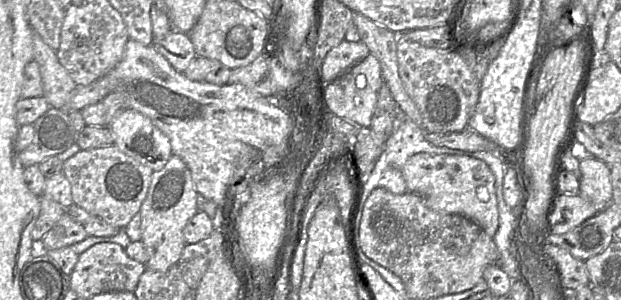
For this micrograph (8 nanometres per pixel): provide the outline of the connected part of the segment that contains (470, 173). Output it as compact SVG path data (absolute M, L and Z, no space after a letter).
M420 152L412 155L407 160L403 166L403 176L407 184L407 192L422 196L430 208L440 212L465 216L480 225L491 237L497 232L499 227L499 211L495 190L495 177L483 160L463 155Z

